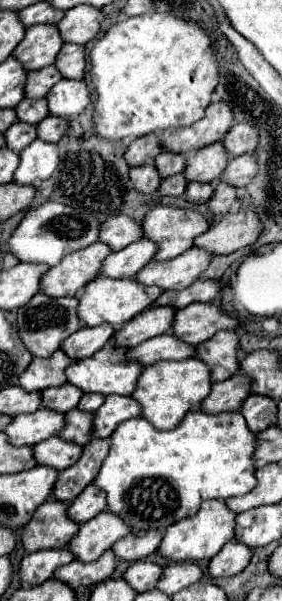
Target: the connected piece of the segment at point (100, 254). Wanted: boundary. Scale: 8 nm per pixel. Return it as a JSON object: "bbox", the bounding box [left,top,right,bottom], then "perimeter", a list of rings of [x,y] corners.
{"bbox":[41,243,113,297],"perimeter":[[[105,243],[91,245],[73,257],[65,257],[61,265],[51,267],[41,279],[41,289],[53,297],[75,297],[89,281],[99,277],[105,257],[113,249]]]}

